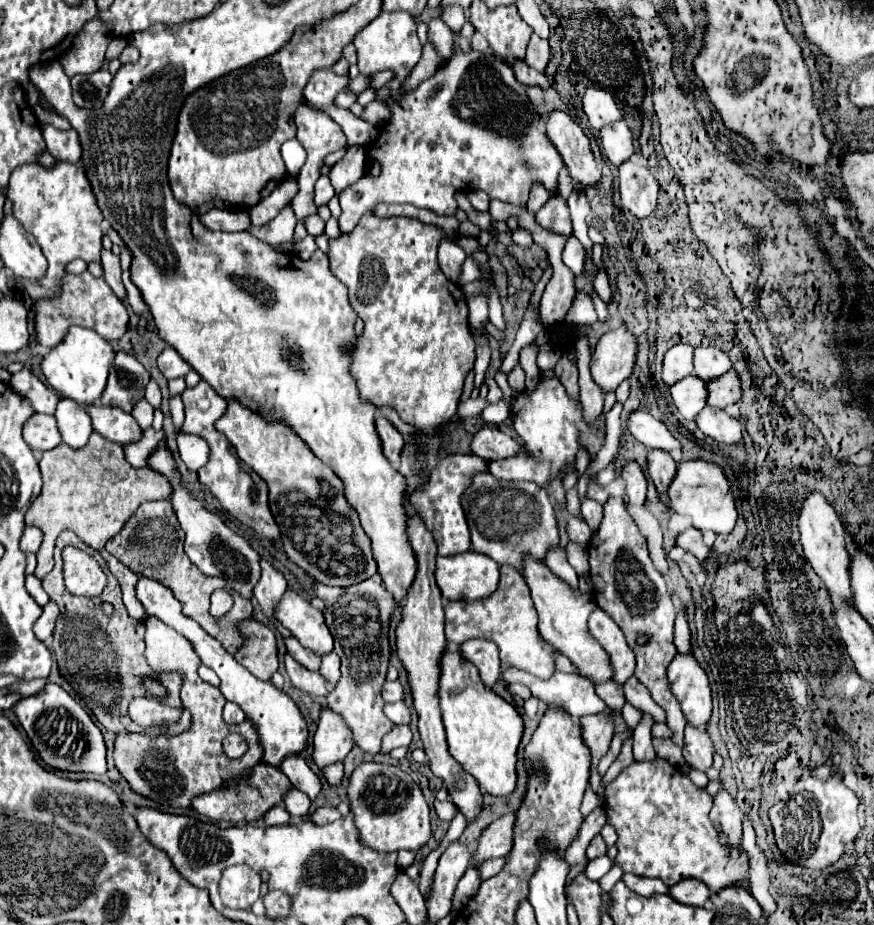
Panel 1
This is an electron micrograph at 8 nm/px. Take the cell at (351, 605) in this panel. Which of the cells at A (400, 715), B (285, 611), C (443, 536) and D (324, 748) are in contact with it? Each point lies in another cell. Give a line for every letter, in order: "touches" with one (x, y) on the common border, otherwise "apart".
A: touches (387, 716)
B: touches (328, 629)
C: apart
D: touches (345, 722)

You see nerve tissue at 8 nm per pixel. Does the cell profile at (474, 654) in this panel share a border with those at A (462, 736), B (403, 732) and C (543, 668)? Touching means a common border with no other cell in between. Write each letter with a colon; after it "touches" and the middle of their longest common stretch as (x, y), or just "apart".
A: touches (474, 667)
B: apart
C: touches (489, 640)

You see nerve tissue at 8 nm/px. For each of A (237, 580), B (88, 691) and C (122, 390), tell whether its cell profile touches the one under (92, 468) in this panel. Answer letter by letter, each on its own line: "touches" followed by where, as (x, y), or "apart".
A: touches (164, 477)
B: touches (103, 560)
C: apart

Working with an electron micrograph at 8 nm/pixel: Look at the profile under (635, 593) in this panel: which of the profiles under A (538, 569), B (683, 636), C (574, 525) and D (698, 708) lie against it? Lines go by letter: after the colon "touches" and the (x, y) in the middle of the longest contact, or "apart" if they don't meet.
A: touches (594, 598)
B: touches (673, 634)
C: touches (589, 539)
D: touches (673, 691)

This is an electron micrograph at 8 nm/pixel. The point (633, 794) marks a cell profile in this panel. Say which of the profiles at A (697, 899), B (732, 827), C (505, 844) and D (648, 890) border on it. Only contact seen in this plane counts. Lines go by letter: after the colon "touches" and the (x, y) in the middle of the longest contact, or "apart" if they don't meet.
A: touches (696, 879)
B: touches (717, 829)
C: apart
D: touches (648, 877)

